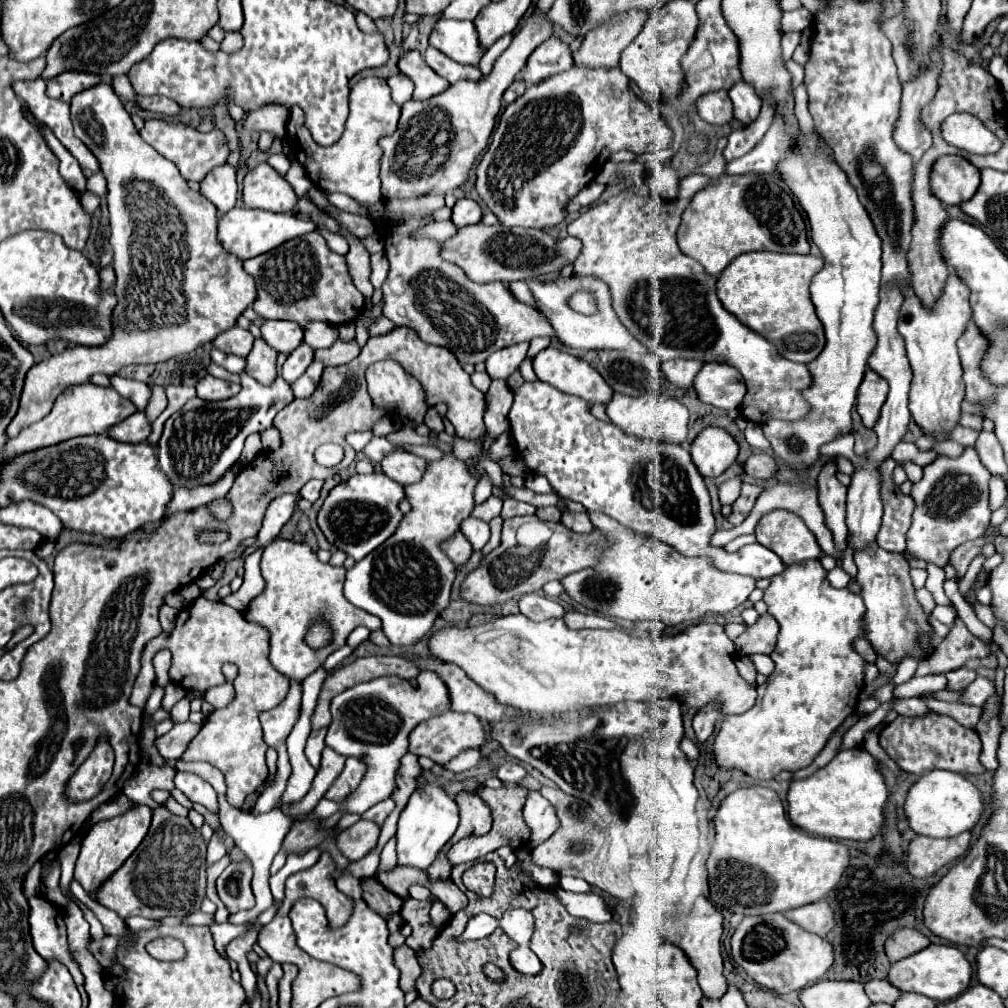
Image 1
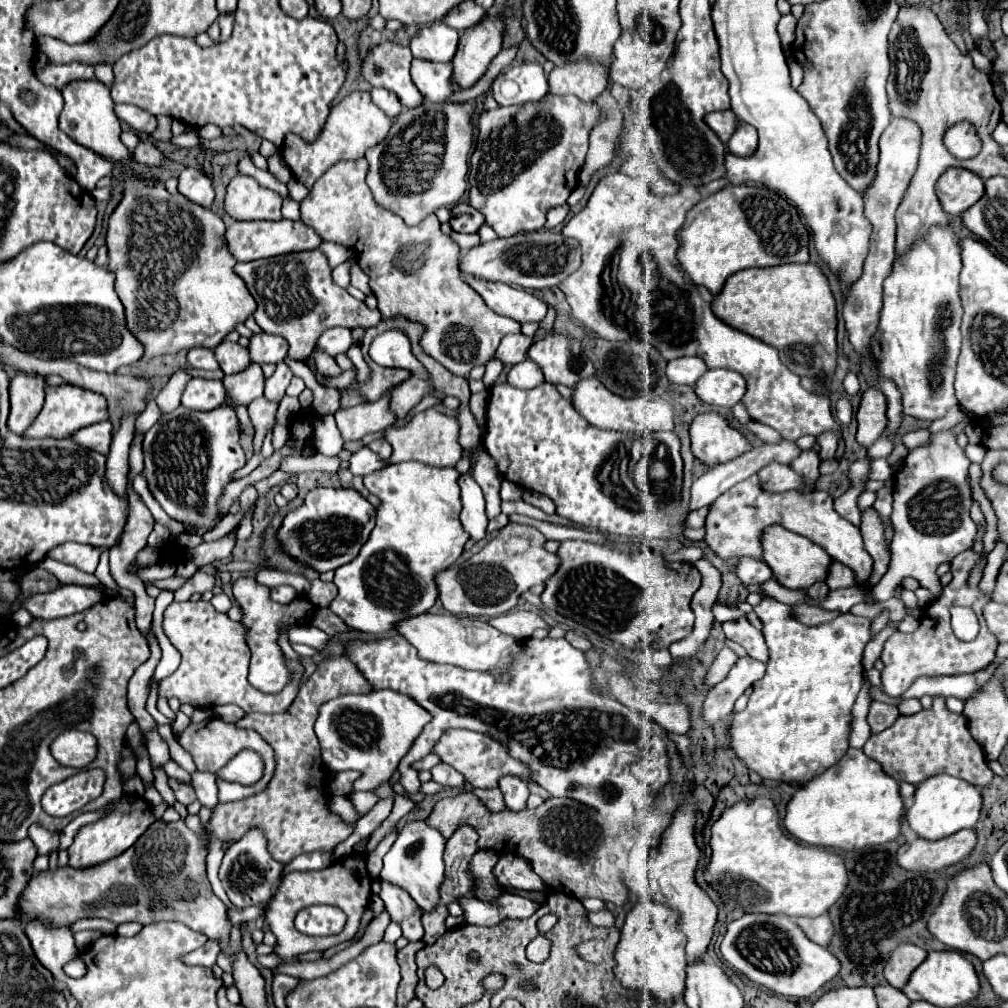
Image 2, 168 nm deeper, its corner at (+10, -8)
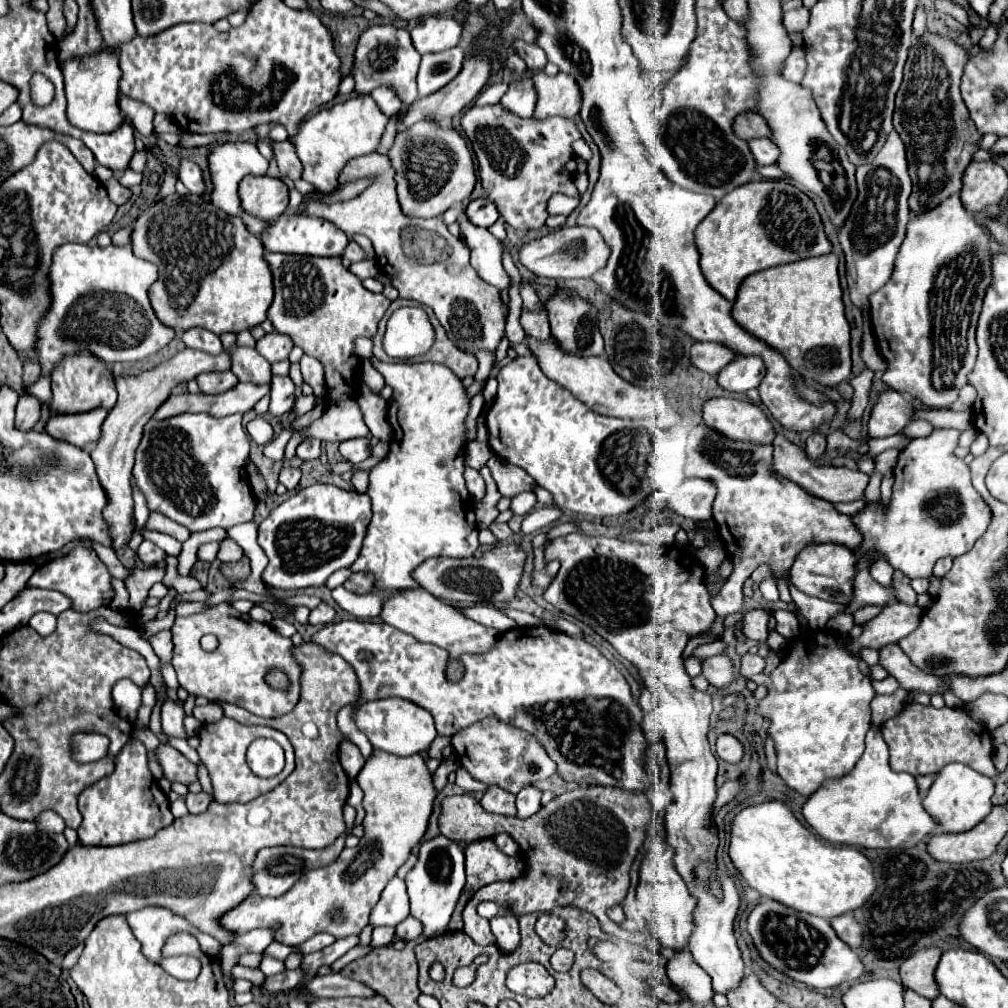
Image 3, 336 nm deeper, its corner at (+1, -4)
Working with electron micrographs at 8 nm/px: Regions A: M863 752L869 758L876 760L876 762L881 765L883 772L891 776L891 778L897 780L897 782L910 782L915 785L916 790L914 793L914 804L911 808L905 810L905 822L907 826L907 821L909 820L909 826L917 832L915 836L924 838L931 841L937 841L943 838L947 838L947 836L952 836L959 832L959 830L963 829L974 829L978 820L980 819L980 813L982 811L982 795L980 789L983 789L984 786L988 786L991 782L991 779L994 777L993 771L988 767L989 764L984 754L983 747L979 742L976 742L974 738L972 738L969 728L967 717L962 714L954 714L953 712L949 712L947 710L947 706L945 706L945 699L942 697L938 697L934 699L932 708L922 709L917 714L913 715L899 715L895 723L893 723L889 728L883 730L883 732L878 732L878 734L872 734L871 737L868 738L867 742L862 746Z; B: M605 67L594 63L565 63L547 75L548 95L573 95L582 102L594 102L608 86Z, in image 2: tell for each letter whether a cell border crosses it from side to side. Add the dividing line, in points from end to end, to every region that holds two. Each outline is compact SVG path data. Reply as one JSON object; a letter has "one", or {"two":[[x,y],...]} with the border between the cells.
{"A":{"two":[[916,787],[927,777],[944,772],[965,779],[979,789]]},"B":"one"}

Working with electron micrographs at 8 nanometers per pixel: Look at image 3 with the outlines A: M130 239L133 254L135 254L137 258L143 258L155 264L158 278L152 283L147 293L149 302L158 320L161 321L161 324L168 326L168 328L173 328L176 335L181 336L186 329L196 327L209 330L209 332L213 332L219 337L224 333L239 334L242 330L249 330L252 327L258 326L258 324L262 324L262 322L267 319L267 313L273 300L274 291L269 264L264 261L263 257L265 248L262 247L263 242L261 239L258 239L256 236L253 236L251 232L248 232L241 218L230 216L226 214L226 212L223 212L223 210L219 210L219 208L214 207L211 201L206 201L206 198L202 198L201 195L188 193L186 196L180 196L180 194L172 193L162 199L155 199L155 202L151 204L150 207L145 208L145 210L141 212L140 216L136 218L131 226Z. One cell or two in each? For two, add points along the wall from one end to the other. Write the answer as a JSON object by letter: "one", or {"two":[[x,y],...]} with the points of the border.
{"A":"one"}

